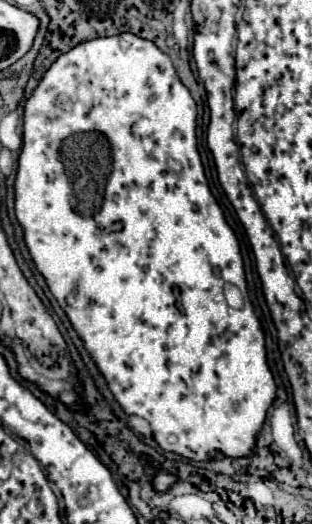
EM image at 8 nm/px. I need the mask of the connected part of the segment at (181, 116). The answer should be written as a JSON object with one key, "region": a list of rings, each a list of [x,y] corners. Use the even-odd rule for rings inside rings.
{"region":[[[120,33],[114,37],[98,37],[92,41],[84,41],[74,49],[70,49],[68,53],[60,55],[52,63],[52,67],[46,71],[40,85],[36,87],[34,95],[24,105],[24,137],[22,137],[24,147],[18,159],[18,175],[16,175],[16,219],[24,229],[24,241],[30,249],[30,255],[38,271],[44,275],[52,295],[58,299],[68,319],[72,321],[74,329],[82,337],[84,347],[96,361],[98,369],[102,371],[110,391],[114,393],[122,409],[128,415],[144,417],[152,425],[154,439],[164,451],[174,451],[194,461],[208,461],[216,455],[244,457],[254,453],[256,433],[262,429],[262,423],[266,421],[266,409],[276,399],[276,383],[266,363],[264,333],[258,317],[254,315],[252,303],[248,299],[238,239],[234,231],[228,227],[228,223],[224,221],[222,209],[218,207],[214,195],[210,193],[208,181],[204,177],[204,167],[196,149],[194,131],[196,131],[196,103],[190,91],[178,79],[170,57],[162,53],[152,41],[142,39],[134,33]],[[168,159],[178,161],[182,169],[178,173],[172,171],[168,167]],[[178,261],[188,261],[188,275],[184,275],[184,279],[180,277],[180,281],[194,281],[194,285],[206,285],[204,307],[184,311],[184,315],[188,317],[188,327],[186,327],[186,317],[182,317],[182,313],[176,309],[176,299],[172,295],[172,285],[178,273]],[[224,283],[232,283],[242,291],[244,295],[242,309],[236,311],[226,303]]]}

